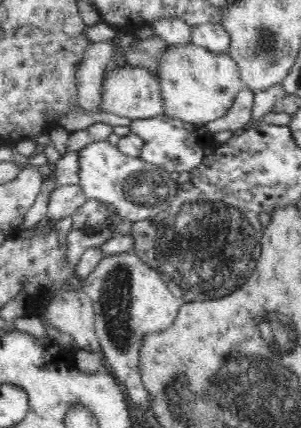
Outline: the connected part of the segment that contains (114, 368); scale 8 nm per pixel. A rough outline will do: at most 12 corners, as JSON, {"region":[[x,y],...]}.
{"region":[[132,251],[84,279],[104,365],[141,412],[143,338],[184,302]]}

